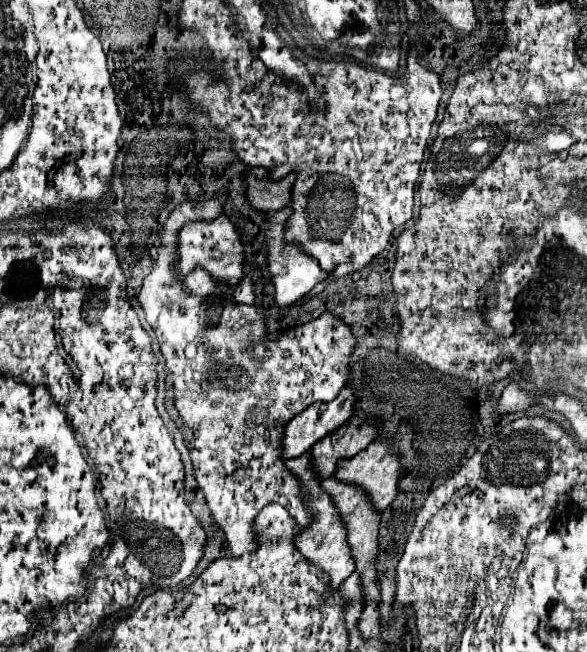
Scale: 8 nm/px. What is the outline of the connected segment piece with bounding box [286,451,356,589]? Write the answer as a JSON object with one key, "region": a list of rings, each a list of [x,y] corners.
{"region":[[[306,451],[304,455],[294,457],[294,459],[286,459],[286,467],[300,479],[300,483],[304,483],[304,491],[312,495],[312,499],[308,499],[308,507],[316,511],[316,523],[312,523],[312,527],[306,527],[300,531],[300,535],[296,535],[296,547],[300,549],[304,557],[308,557],[310,563],[324,567],[326,575],[330,577],[332,589],[336,589],[346,577],[350,577],[356,571],[352,549],[346,543],[346,531],[344,531],[346,527],[340,517],[340,511],[332,503],[330,495],[320,487],[320,475],[314,471],[314,465],[312,465],[312,451]]]}

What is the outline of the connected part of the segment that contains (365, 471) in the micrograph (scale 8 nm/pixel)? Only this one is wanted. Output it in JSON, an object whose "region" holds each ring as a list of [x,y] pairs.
{"region":[[[378,439],[378,441],[372,441],[372,443],[370,443],[364,451],[360,451],[356,457],[340,461],[334,475],[336,475],[336,479],[340,479],[340,481],[346,481],[346,483],[364,487],[364,489],[370,493],[372,503],[376,505],[376,509],[386,509],[386,507],[392,505],[392,501],[394,501],[396,495],[398,495],[400,453],[398,453],[396,449],[390,449],[386,441],[382,443],[382,439]]]}

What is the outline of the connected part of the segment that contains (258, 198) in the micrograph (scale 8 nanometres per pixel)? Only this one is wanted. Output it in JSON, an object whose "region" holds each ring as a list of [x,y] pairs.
{"region":[[[264,167],[252,169],[252,173],[248,171],[248,175],[244,175],[248,185],[248,203],[258,211],[278,211],[290,205],[296,173],[288,173],[280,181],[272,181],[266,177],[268,171]]]}

